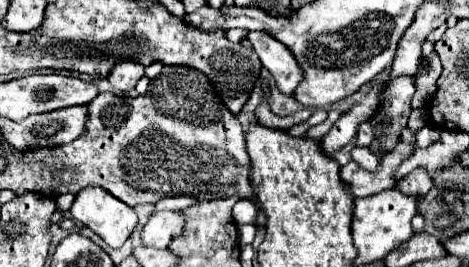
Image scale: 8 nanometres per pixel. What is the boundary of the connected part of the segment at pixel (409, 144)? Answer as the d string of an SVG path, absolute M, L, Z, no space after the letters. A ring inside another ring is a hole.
M405 128L401 136L403 136L403 142L383 158L383 162L379 164L379 170L369 172L357 166L355 162L349 162L347 166L341 168L341 178L343 182L347 182L347 186L351 186L351 194L355 194L355 198L373 196L377 192L393 188L391 174L397 170L399 162L407 160L409 154L415 150L415 134L409 128Z

